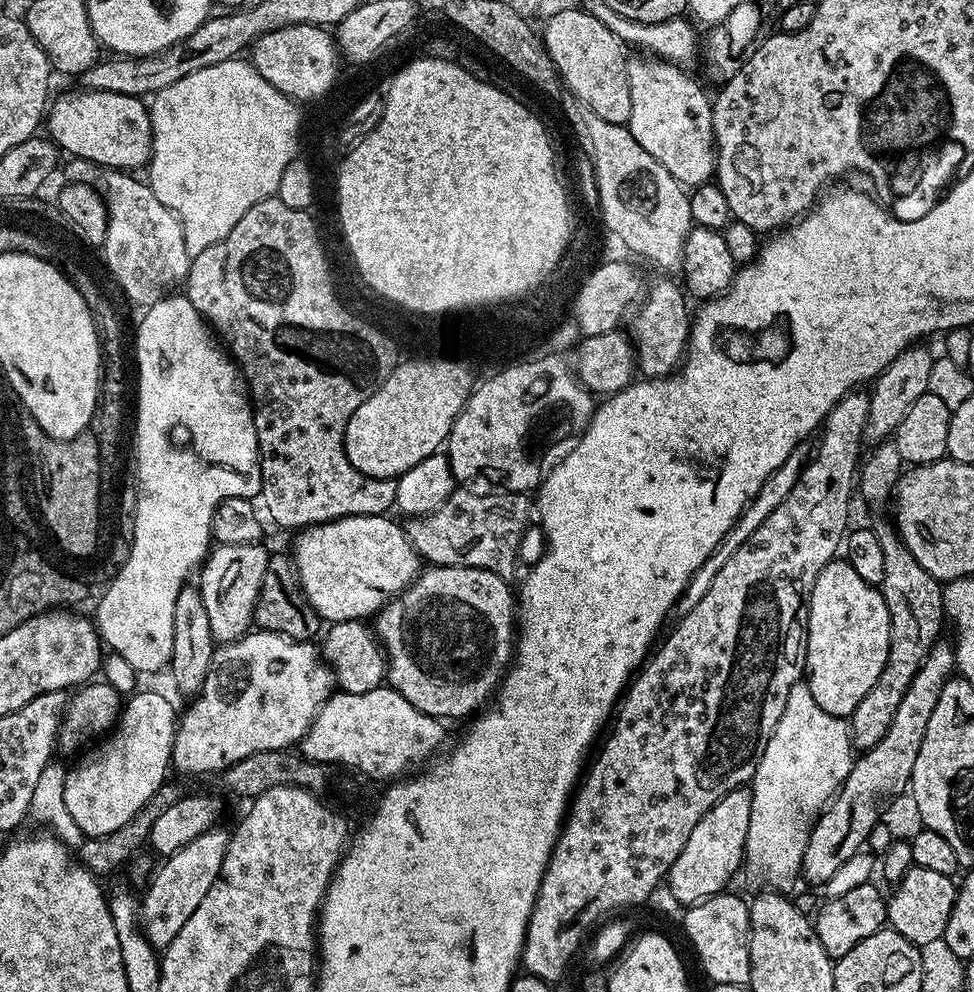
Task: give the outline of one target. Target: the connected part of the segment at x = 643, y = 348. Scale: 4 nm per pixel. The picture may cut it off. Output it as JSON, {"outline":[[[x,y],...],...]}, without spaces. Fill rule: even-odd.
{"outline":[[[672,278],[664,279],[668,280],[658,281],[649,292],[647,289],[646,299],[639,305],[640,313],[631,317],[630,339],[636,350],[638,368],[648,378],[667,378],[679,369],[688,350],[688,336],[692,333],[690,308],[688,312],[681,285],[677,281],[676,285]]]}

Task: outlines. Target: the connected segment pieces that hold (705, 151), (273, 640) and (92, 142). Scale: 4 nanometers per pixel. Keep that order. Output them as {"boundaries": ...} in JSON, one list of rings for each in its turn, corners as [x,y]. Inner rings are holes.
{"boundaries":[[[[636,54],[629,59],[628,62],[628,81],[630,82],[630,118],[627,127],[634,136],[635,141],[646,150],[648,154],[652,154],[674,176],[677,182],[683,186],[695,186],[698,184],[707,184],[713,179],[716,171],[716,139],[712,133],[712,100],[710,96],[704,93],[704,88],[692,76],[684,73],[685,69],[678,64],[671,64],[669,60],[661,60],[659,56],[651,54]]],[[[249,630],[231,644],[220,644],[212,655],[212,669],[195,697],[196,705],[182,712],[176,725],[171,767],[188,776],[200,776],[203,772],[218,774],[222,769],[234,766],[234,762],[250,758],[255,752],[291,749],[308,733],[318,710],[333,692],[332,670],[315,643],[294,641],[278,632]]],[[[75,90],[51,101],[46,112],[47,135],[61,153],[87,160],[104,170],[143,169],[152,159],[152,117],[141,97]]]]}

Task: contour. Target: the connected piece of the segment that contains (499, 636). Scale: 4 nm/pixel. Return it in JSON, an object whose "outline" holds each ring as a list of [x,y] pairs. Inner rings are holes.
{"outline":[[[428,566],[417,575],[416,579],[404,589],[400,595],[388,601],[374,617],[374,635],[387,659],[387,687],[393,688],[410,706],[414,706],[422,714],[445,718],[444,716],[471,717],[479,713],[495,697],[504,673],[508,671],[514,655],[514,645],[518,635],[518,604],[514,599],[514,592],[508,589],[509,581],[503,576],[494,574],[485,568],[471,568],[470,566]]]}

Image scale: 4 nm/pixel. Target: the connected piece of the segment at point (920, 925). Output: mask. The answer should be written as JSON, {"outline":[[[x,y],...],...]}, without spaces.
{"outline":[[[913,866],[891,891],[893,891],[892,896],[890,892],[886,903],[888,906],[887,923],[892,931],[902,934],[911,944],[917,946],[932,944],[935,940],[937,943],[943,937],[946,922],[950,918],[956,901],[957,881],[946,874],[938,874],[934,870]]]}

